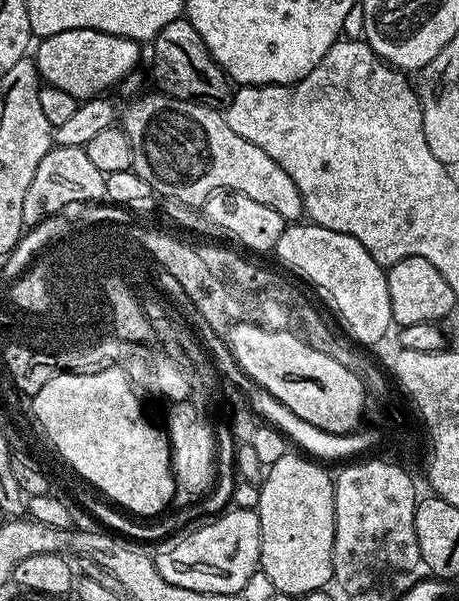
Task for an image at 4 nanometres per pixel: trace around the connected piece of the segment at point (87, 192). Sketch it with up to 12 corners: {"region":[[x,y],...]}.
{"region":[[85,147],[50,148],[24,194],[24,225],[105,201]]}

